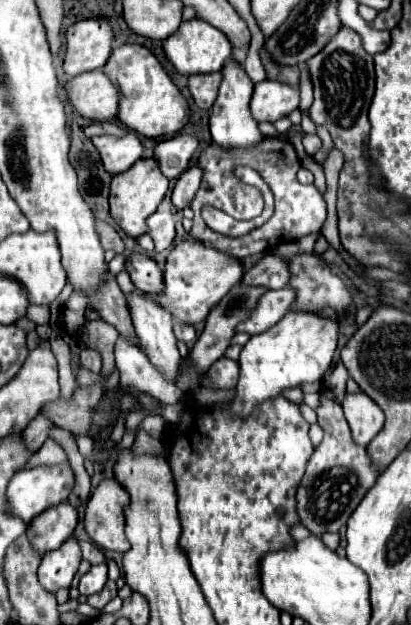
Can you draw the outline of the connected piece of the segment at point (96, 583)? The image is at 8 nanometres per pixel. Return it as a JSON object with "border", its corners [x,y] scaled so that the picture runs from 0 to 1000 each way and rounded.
{"border":[[[260,902],[221,906],[221,912],[192,928],[192,947],[207,954],[236,950],[255,938],[255,931],[260,931]]]}

